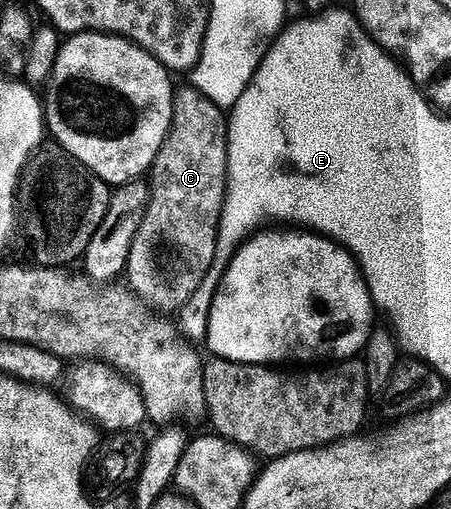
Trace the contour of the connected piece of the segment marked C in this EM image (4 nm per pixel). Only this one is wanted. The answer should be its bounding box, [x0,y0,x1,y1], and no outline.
[125,88,229,316]

